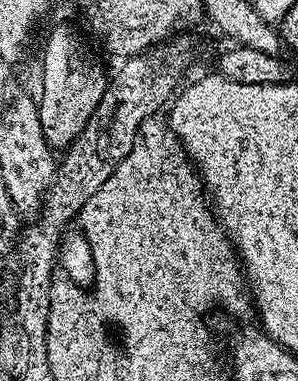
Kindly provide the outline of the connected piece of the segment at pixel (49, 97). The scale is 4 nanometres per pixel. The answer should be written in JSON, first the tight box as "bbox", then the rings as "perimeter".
{"bbox":[37,25,108,151],"perimeter":[[[58,25],[42,49],[42,98],[37,98],[44,139],[55,151],[65,150],[84,131],[106,90],[108,69],[98,62],[90,45],[70,25]]]}

